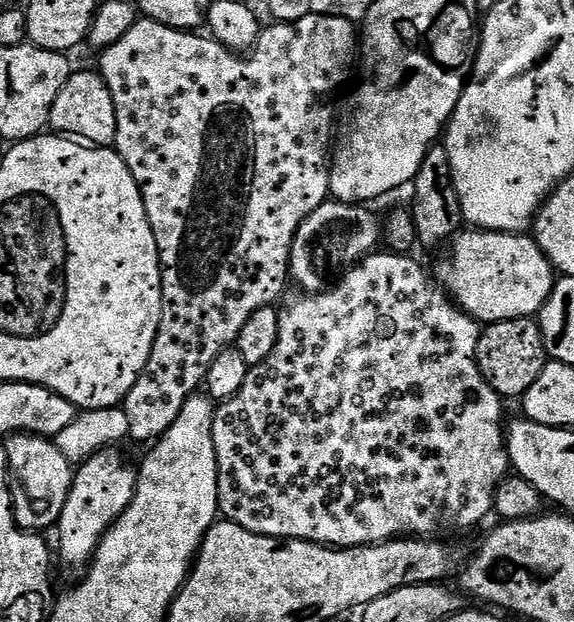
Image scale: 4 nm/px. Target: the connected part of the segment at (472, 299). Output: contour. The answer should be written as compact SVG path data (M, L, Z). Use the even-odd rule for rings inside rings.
M461 231L452 238L453 250L450 251L449 258L438 263L436 284L452 298L458 309L478 323L492 323L520 317L536 318L547 303L555 284L553 264L537 246L536 240L532 236L516 233L465 232L469 233Z

